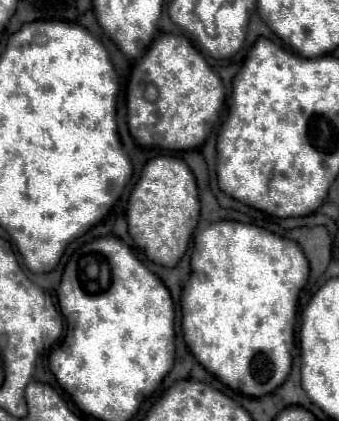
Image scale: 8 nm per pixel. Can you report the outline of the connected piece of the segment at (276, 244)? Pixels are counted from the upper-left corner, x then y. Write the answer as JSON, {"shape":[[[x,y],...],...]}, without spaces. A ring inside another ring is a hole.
{"shape":[[[233,220],[213,222],[199,230],[191,254],[191,278],[181,294],[183,336],[197,362],[221,382],[247,396],[265,396],[281,386],[291,370],[299,292],[307,276],[309,262],[299,244],[289,238]]]}

